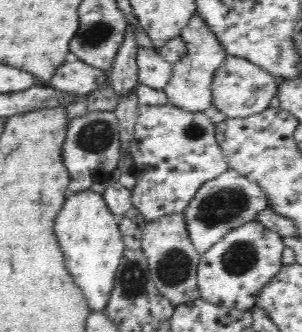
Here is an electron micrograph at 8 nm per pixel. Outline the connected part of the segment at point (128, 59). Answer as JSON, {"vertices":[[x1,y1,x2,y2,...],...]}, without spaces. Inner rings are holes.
{"vertices":[[128,24,126,28,122,45,119,47,113,66,107,73,110,83,119,97,128,95,139,86,136,54,137,48,140,46,135,39,135,33,131,30,131,24]]}

